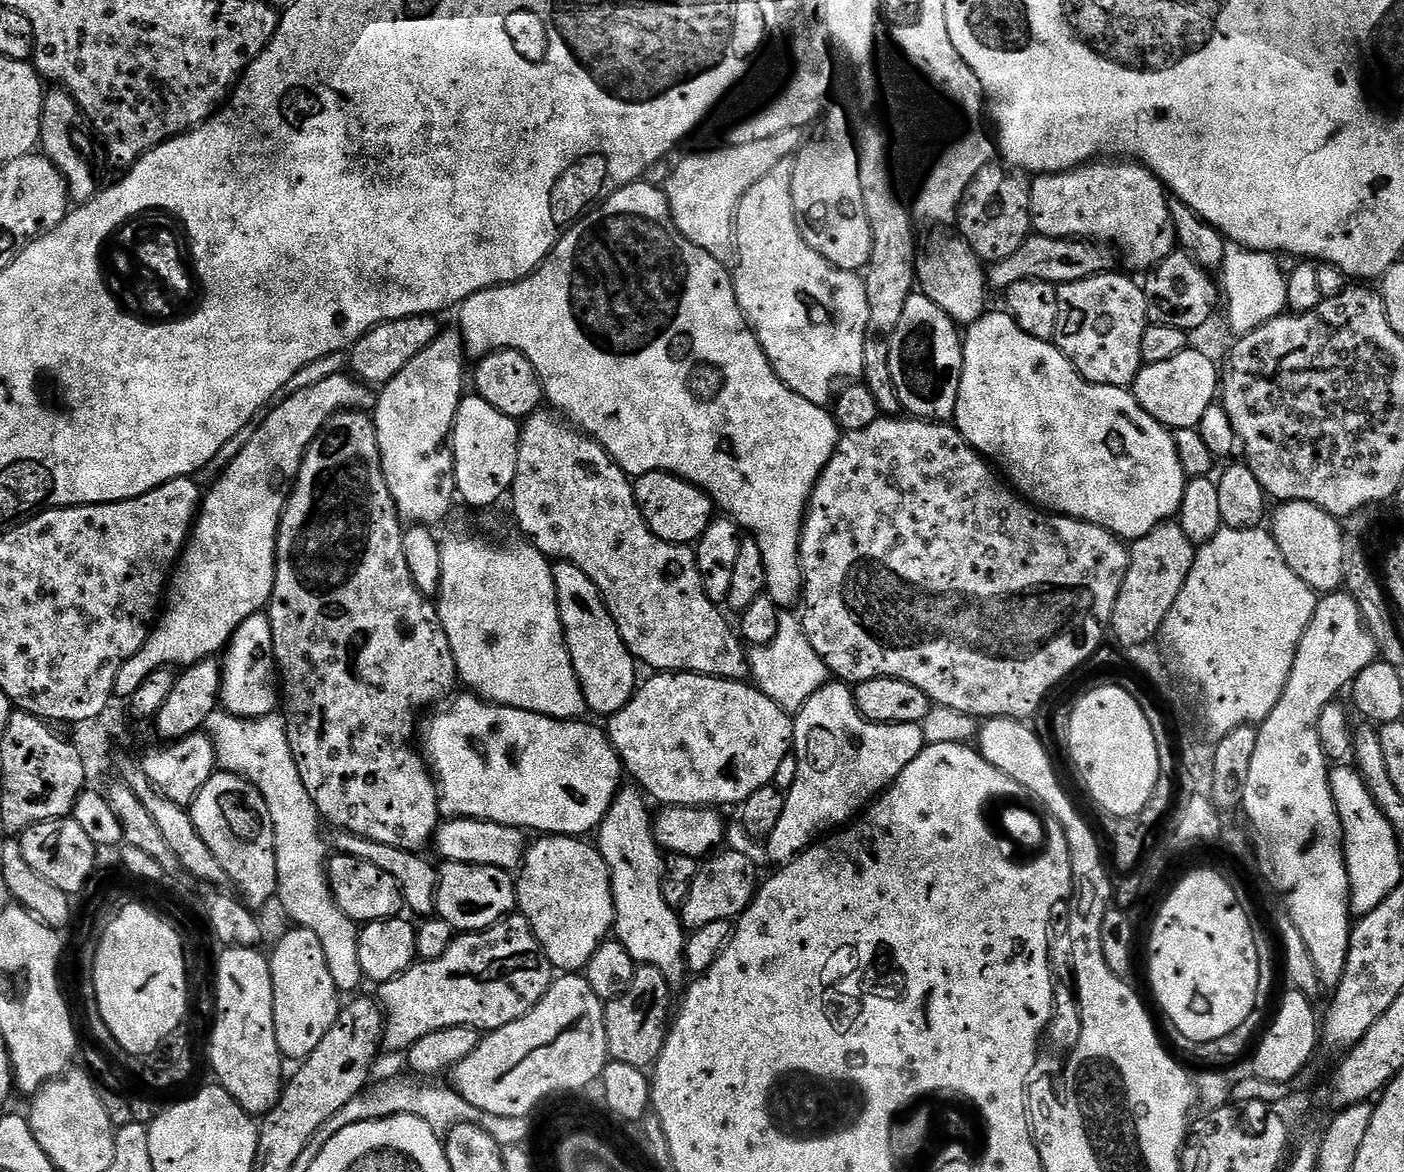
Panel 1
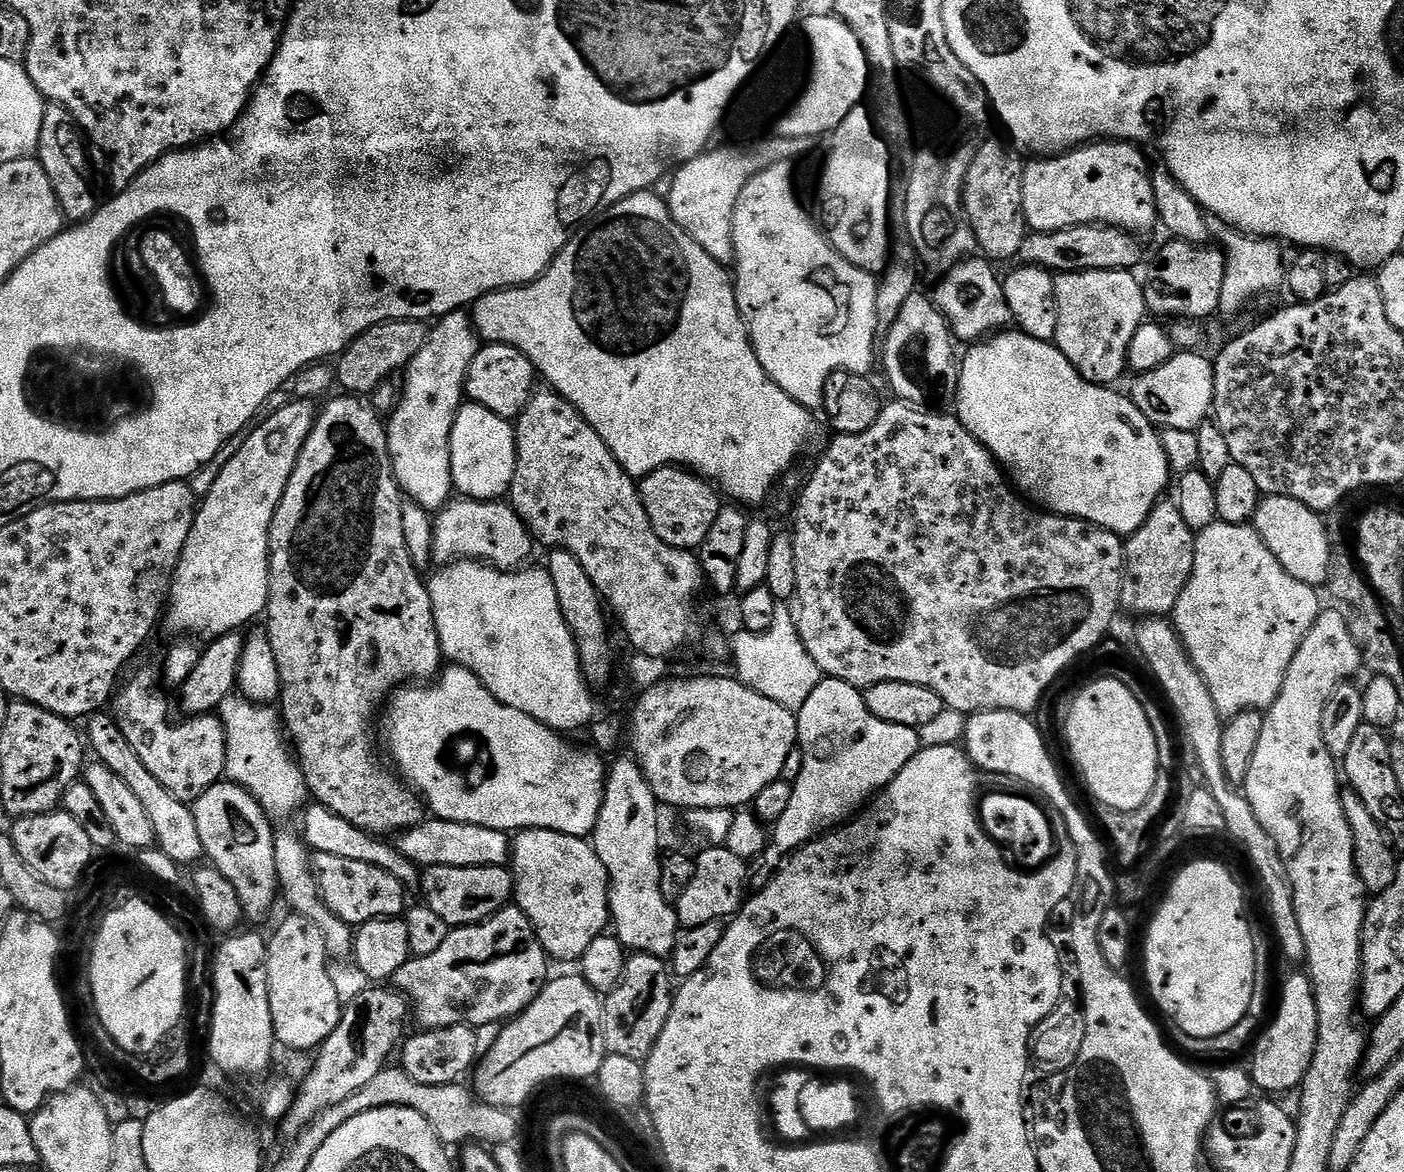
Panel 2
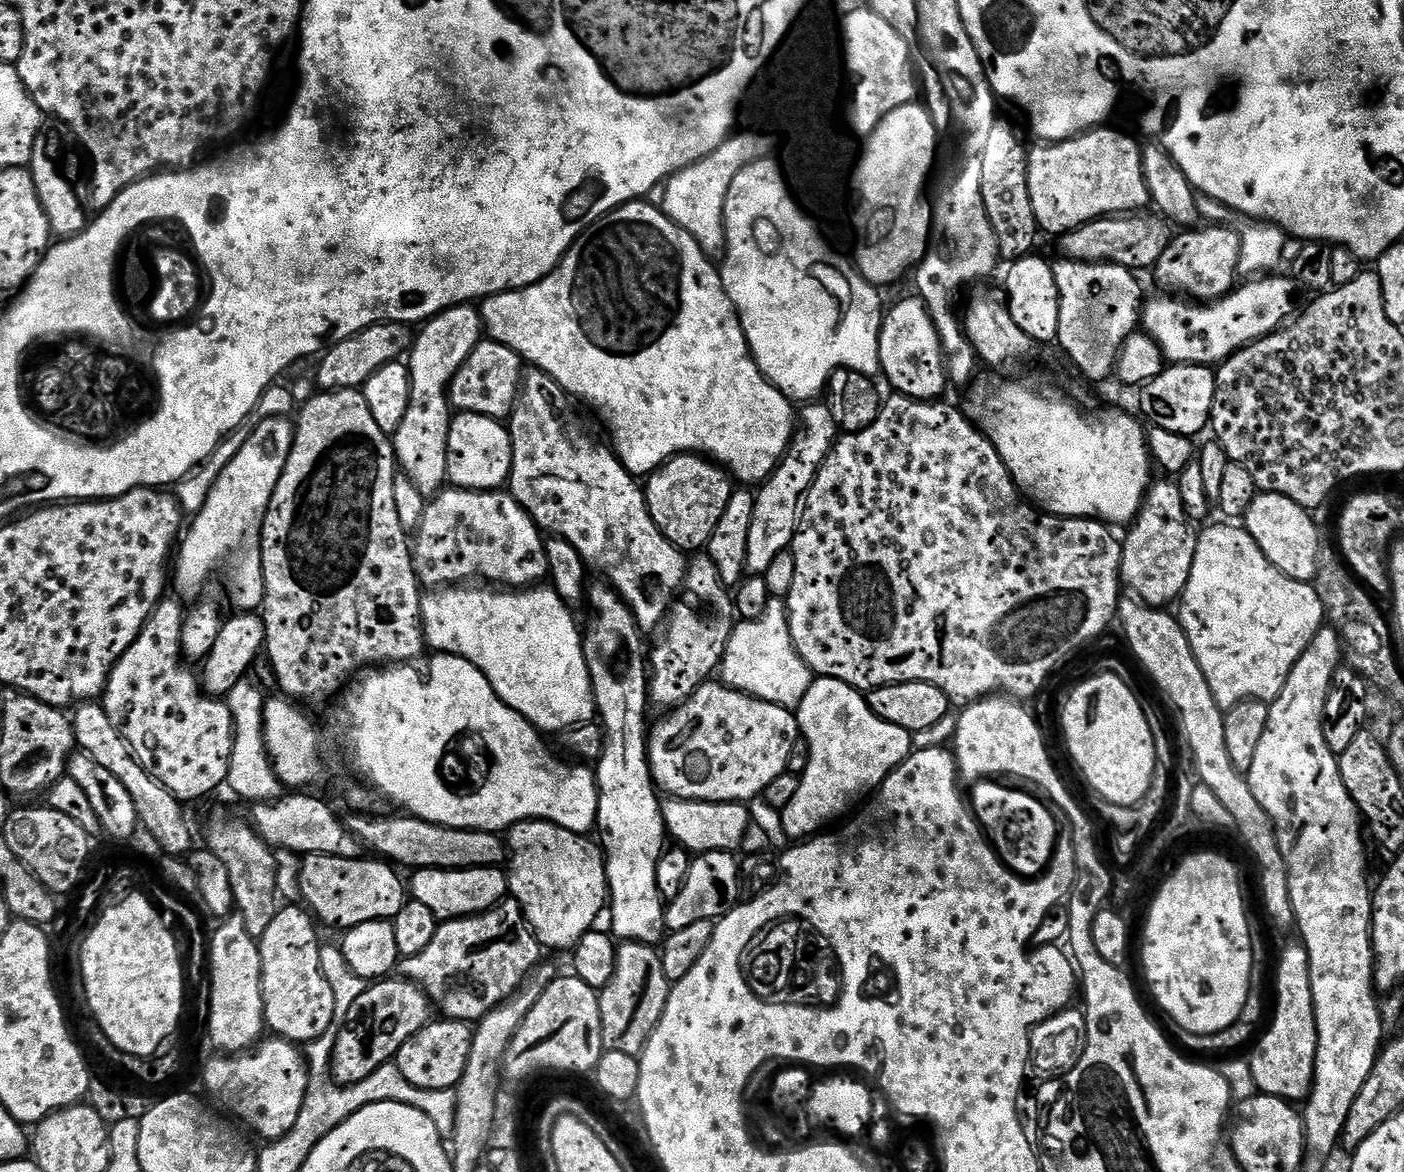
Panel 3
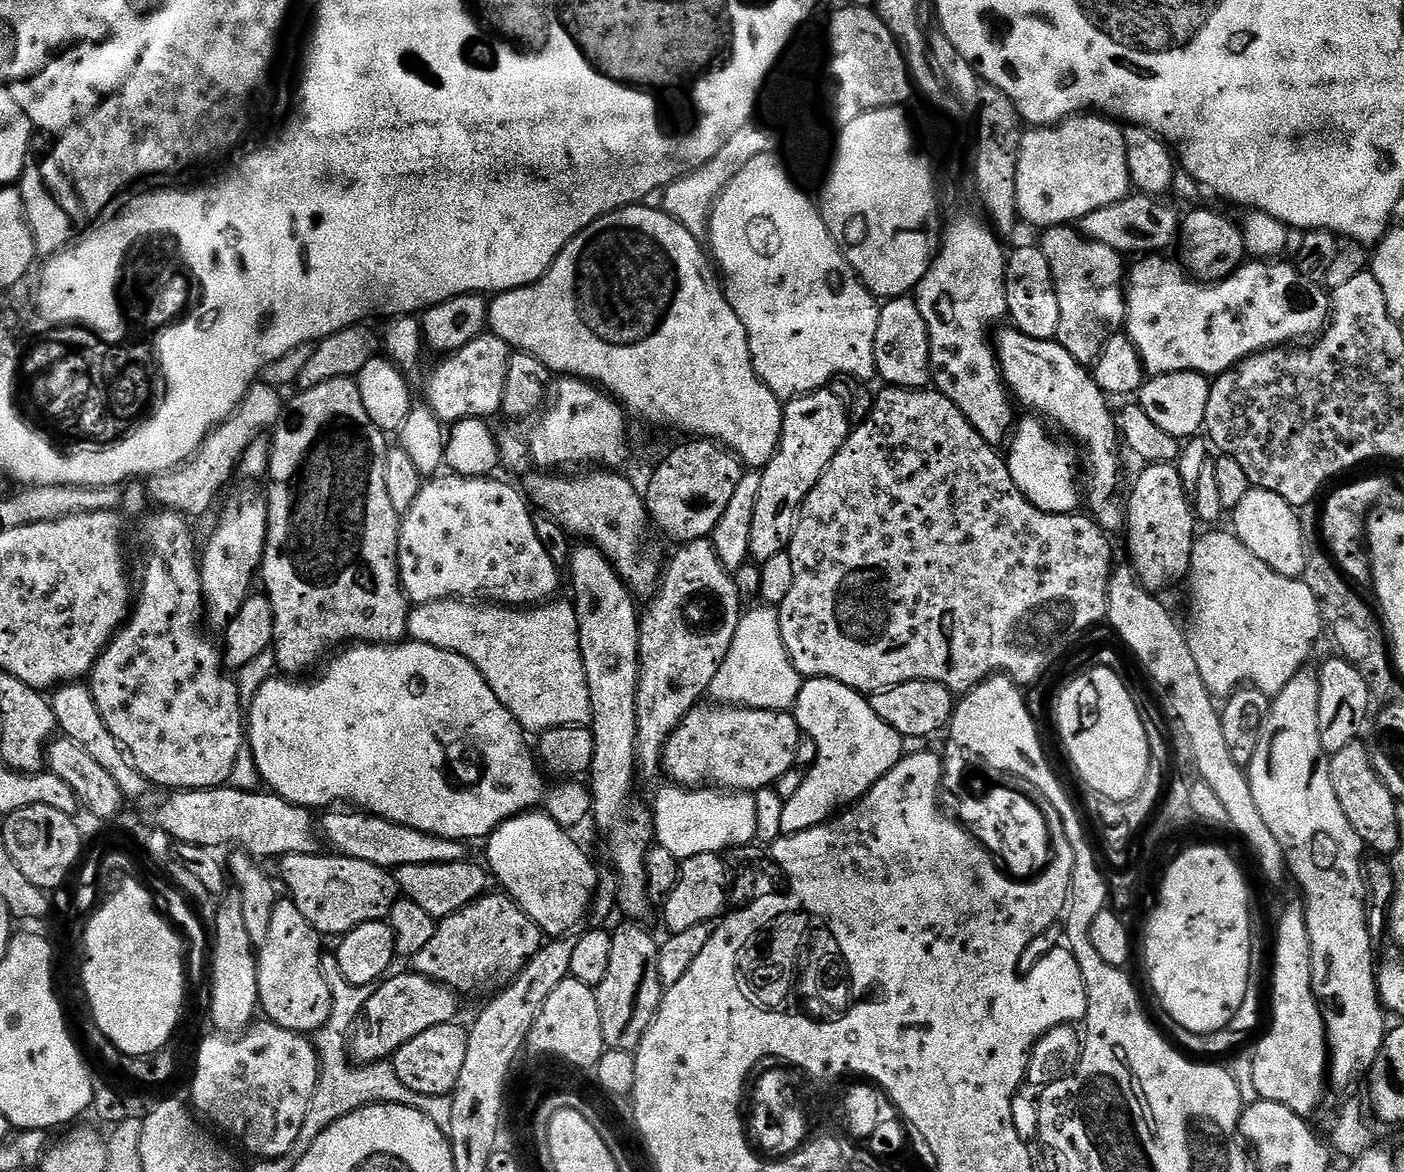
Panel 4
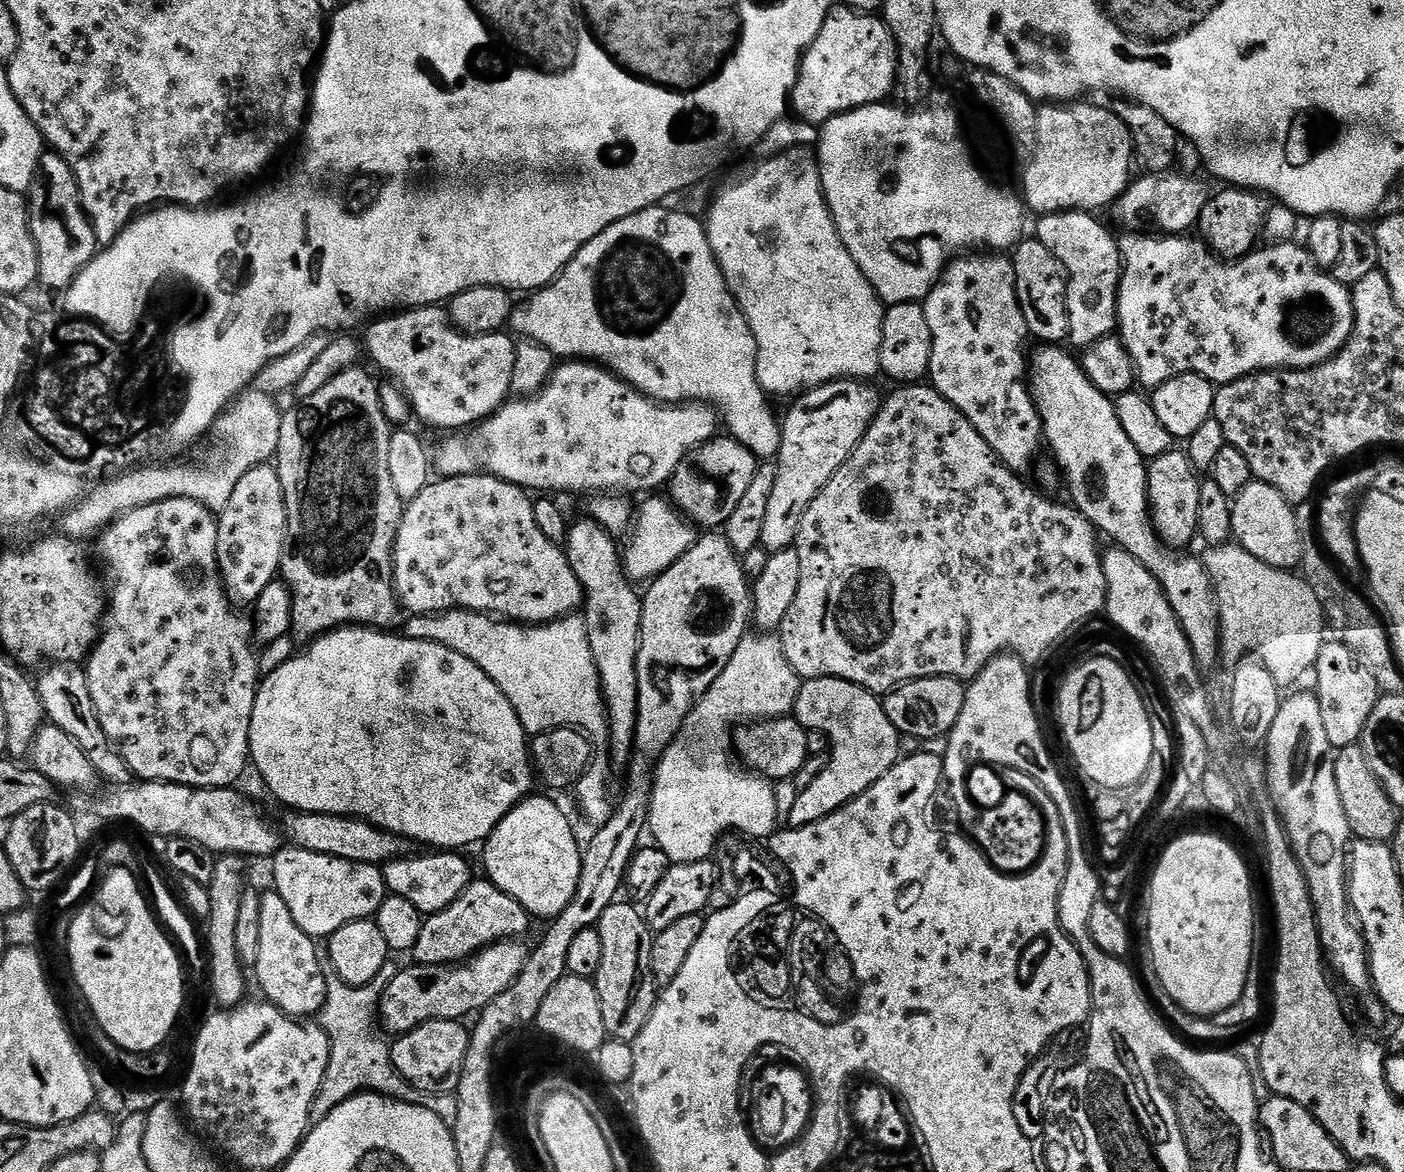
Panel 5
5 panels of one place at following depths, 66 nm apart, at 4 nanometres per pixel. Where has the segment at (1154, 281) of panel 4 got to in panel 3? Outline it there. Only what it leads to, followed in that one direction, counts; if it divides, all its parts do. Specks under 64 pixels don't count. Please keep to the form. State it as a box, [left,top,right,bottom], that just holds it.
[1142,274,1293,366]

